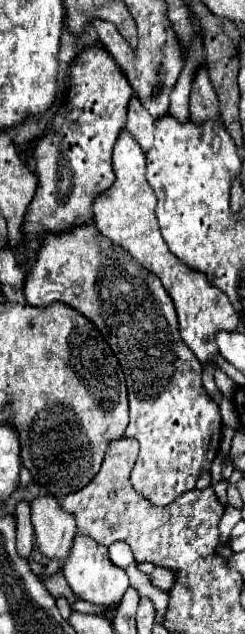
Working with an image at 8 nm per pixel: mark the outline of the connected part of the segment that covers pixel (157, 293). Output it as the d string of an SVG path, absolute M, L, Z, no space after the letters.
M94 222L74 226L70 232L48 232L38 242L38 250L32 256L26 256L26 260L20 260L22 268L26 270L26 302L30 306L64 302L98 326L104 340L116 354L128 384L130 424L126 428L126 436L140 442L140 454L134 464L130 482L156 506L174 502L182 492L194 488L198 476L204 470L210 470L210 462L218 452L220 422L216 402L202 386L202 364L180 338L172 298L156 274L140 266L126 248L116 246L106 236L102 236Z

